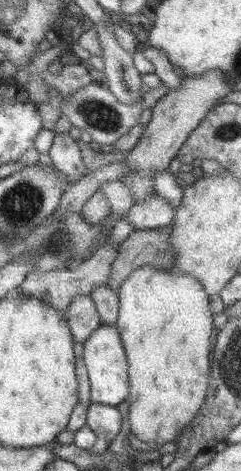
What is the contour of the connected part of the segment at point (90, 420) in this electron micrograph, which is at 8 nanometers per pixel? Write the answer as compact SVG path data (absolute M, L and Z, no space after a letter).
M90 403L87 407L84 425L96 437L89 455L101 455L107 451L111 440L117 435L121 425L121 415L117 407Z

